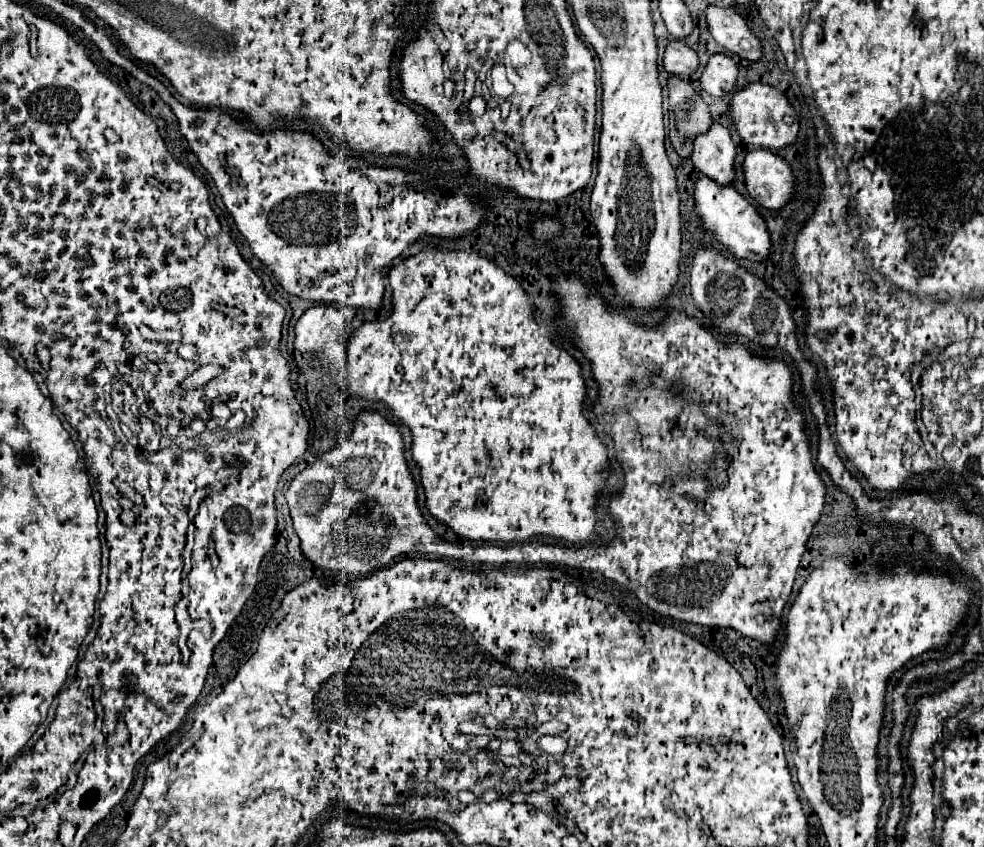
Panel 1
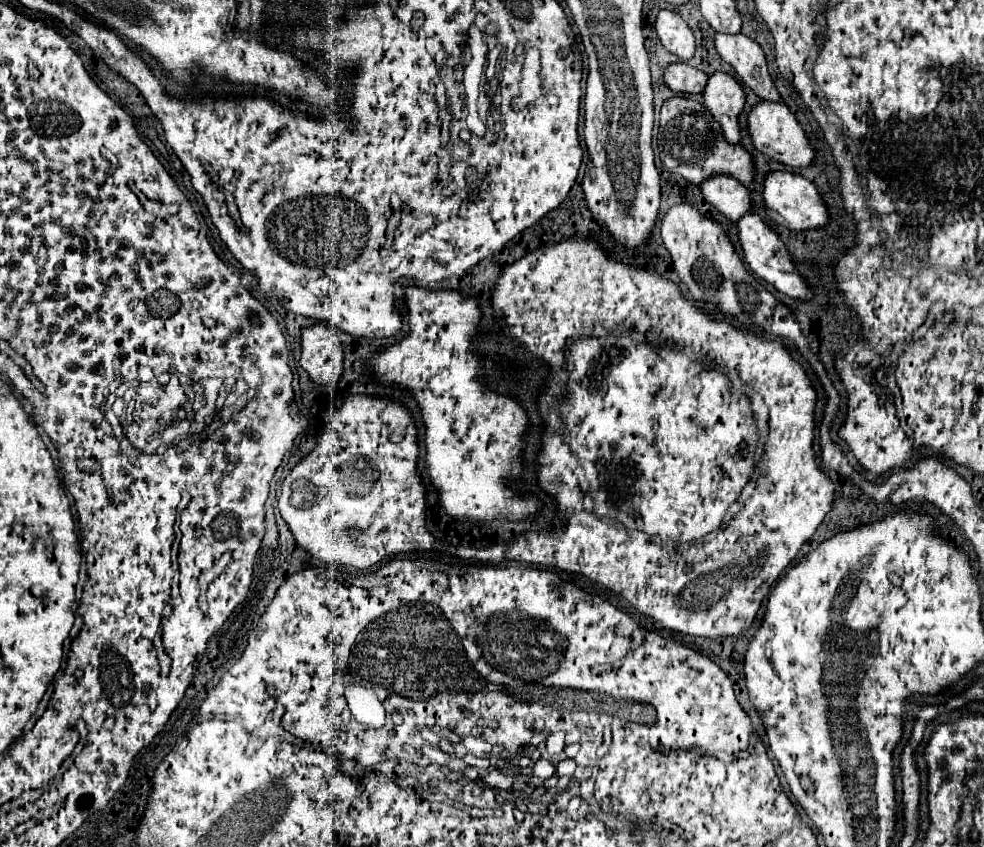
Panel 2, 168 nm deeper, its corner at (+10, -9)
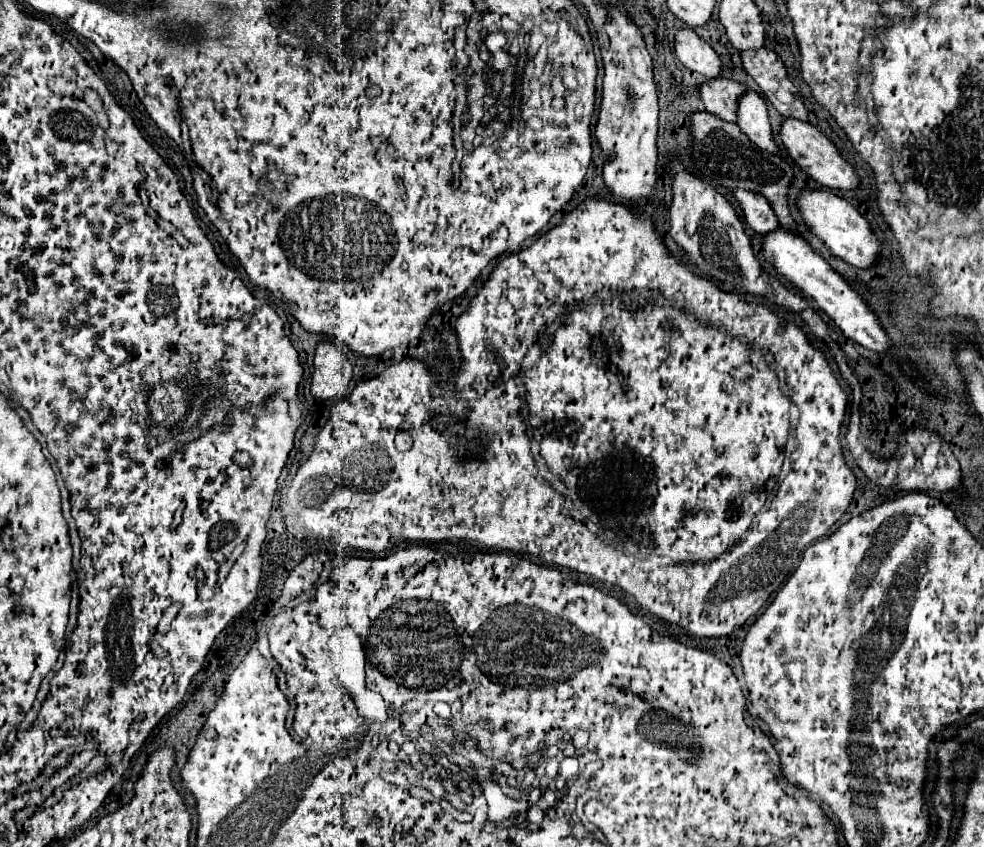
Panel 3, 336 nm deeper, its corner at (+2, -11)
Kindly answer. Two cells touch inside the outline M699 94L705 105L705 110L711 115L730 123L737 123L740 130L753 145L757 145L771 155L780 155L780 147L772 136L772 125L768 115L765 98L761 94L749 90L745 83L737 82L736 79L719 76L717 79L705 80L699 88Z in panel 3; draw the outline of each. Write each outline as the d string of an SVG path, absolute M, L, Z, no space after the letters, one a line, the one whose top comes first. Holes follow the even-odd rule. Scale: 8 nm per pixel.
M719 76L717 79L705 80L699 88L699 94L705 110L711 115L730 123L737 123L738 100L748 90L749 87L745 83Z
M748 90L738 100L737 124L753 145L757 145L771 155L780 155L780 147L772 136L772 125L768 117L765 98L761 94Z

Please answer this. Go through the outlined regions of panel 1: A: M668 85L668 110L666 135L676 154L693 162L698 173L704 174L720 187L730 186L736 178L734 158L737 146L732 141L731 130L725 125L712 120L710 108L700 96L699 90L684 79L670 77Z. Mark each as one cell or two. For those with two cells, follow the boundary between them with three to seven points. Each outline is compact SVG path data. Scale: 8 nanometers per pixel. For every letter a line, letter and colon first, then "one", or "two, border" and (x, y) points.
A: two, border (715, 123), (695, 138), (689, 158)

